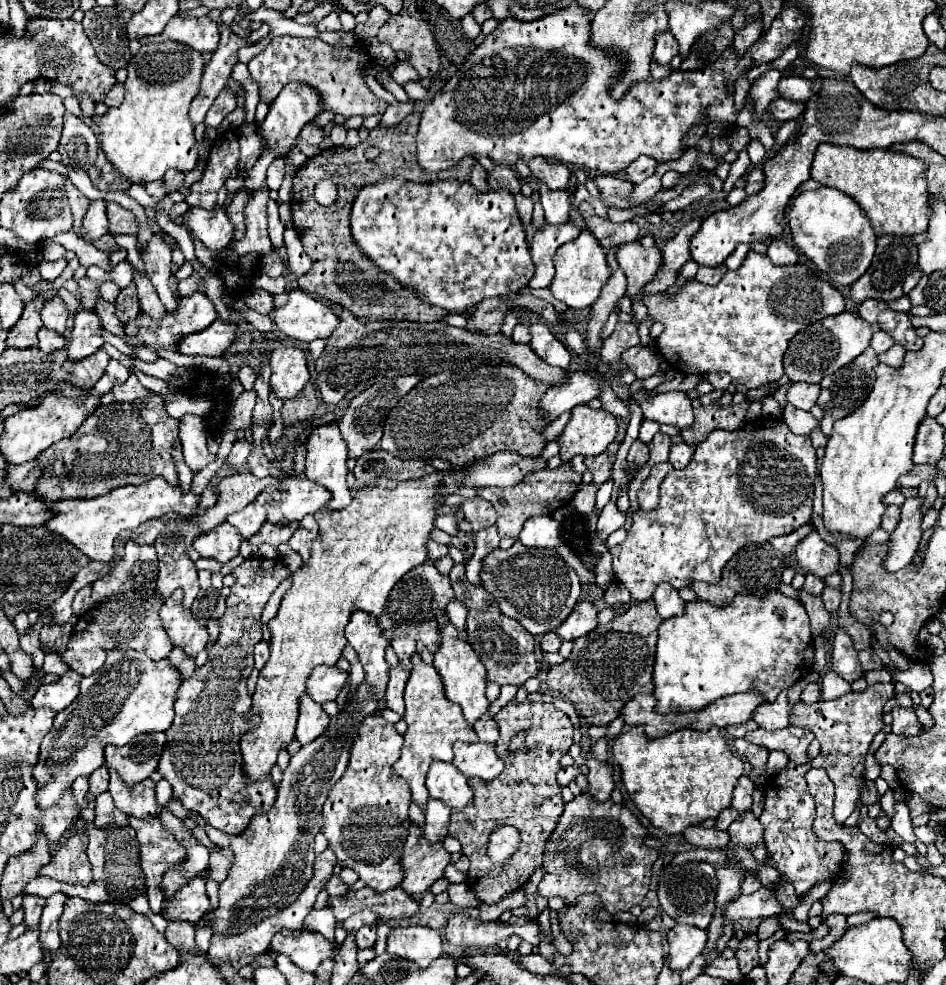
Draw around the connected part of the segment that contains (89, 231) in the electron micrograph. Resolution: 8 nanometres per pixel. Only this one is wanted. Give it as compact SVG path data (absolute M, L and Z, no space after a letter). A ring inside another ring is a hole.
M94 200L84 216L84 240L92 242L108 234L108 218L106 218L106 202Z

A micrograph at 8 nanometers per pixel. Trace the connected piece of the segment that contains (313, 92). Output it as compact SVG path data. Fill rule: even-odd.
M290 82L288 86L284 86L284 90L280 92L280 96L276 98L276 102L272 102L270 112L266 116L266 120L262 122L260 134L262 134L262 142L264 146L270 146L276 150L278 156L284 156L286 150L292 146L294 138L300 134L300 130L322 112L322 98L318 94L316 88L308 86L308 84L300 84L300 82Z

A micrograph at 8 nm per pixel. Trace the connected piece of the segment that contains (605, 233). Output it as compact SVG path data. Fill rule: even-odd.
M582 202L578 206L588 230L598 238L602 248L616 248L620 244L638 240L638 226L636 222L624 222L624 224L614 224L608 220L602 220L594 214L594 208L588 202Z

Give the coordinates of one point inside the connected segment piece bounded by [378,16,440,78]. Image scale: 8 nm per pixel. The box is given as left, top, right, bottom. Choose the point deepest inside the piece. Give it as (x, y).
(413, 36)

